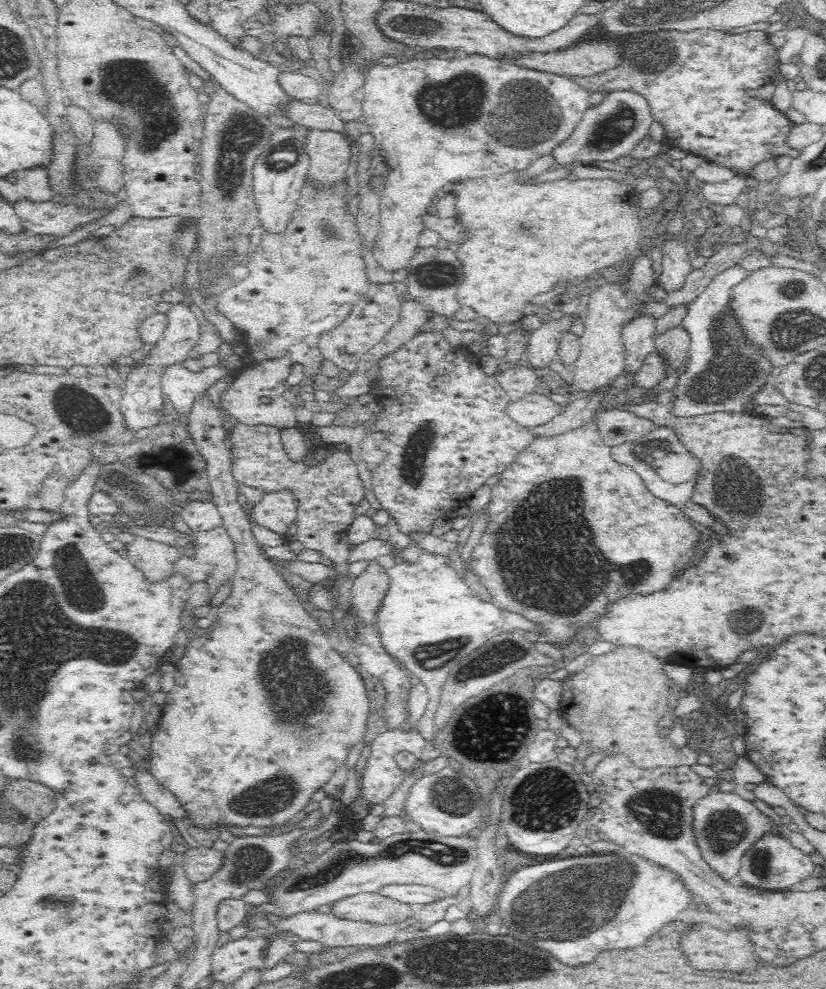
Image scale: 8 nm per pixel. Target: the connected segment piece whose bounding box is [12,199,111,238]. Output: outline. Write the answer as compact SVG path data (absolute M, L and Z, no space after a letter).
M22 199L12 204L14 213L26 233L56 238L69 236L75 230L101 219L111 208L86 210L53 201L36 202Z

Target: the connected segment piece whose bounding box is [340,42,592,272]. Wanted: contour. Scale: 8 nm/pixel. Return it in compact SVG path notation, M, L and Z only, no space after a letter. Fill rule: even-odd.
M346 42L342 45L342 64L360 66L364 70L363 125L368 125L376 147L386 152L386 162L390 166L390 172L384 177L384 192L381 193L380 230L371 251L378 264L390 272L410 269L409 262L421 248L420 235L427 229L423 216L428 215L428 208L447 184L511 172L523 174L537 160L551 156L554 148L568 139L591 108L589 100L592 93L586 91L578 80L518 67L518 64L504 63L485 55L470 54L448 60L438 57L424 60L408 58L408 62L384 66L380 62L367 62L359 48Z

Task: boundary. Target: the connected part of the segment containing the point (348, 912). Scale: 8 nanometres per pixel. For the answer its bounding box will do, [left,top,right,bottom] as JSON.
[331,893,405,922]

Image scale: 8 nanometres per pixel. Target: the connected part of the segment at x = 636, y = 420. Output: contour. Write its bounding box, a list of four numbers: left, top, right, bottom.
[596,407,656,446]

